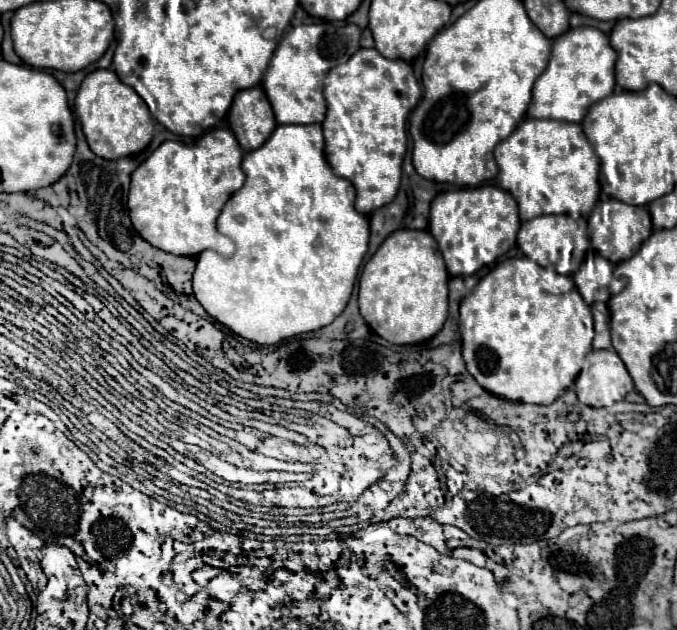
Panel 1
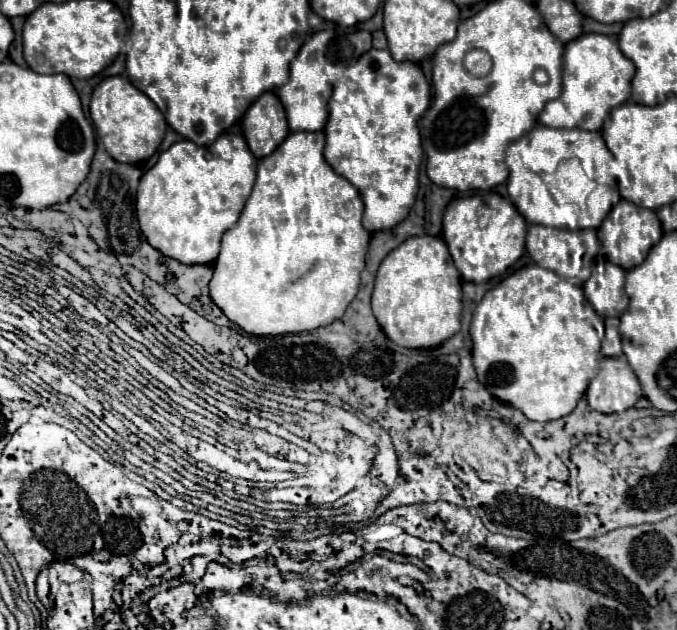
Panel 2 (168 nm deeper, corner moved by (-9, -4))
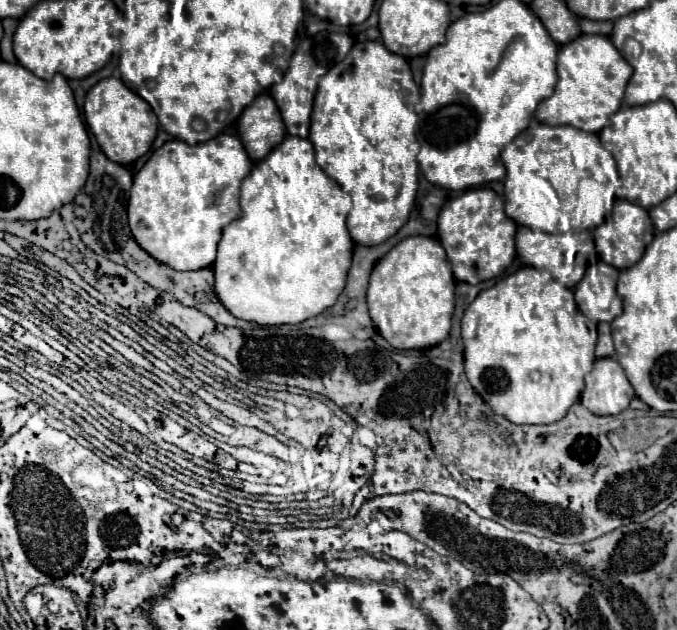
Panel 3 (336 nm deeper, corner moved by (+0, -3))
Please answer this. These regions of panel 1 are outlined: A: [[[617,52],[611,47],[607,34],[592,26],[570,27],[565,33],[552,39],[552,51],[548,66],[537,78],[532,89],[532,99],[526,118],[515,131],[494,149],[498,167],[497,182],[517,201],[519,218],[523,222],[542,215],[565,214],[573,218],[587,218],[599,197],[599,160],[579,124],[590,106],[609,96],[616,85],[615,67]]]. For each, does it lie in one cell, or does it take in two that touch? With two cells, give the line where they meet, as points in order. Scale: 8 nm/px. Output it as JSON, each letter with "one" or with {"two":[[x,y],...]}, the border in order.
{"A":{"two":[[526,117],[550,119],[574,122]]}}

